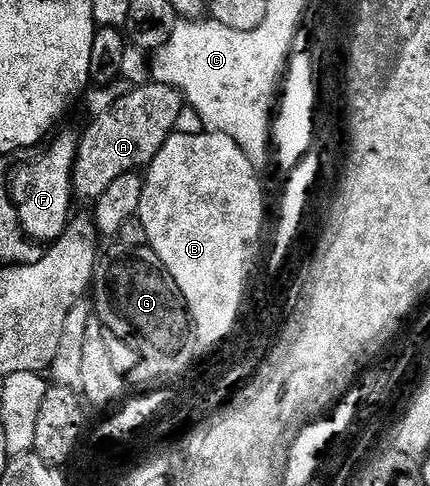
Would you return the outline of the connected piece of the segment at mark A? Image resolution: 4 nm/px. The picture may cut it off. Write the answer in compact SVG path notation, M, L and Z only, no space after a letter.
M150 82L128 90L130 92L126 96L119 97L106 112L94 118L85 133L80 133L73 170L73 194L78 201L96 202L103 190L115 182L115 178L148 169L155 154L159 154L167 138L174 135L178 127L176 124L181 120L183 97L177 88L170 84Z

